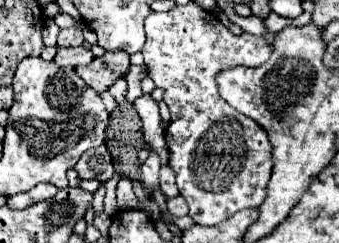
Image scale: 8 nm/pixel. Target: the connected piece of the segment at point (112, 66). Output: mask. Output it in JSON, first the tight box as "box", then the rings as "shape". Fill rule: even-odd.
{"box":[76,51,130,93],"shape":[[[106,51],[90,65],[76,67],[76,73],[98,93],[108,91],[130,67],[130,55],[126,51]]]}

